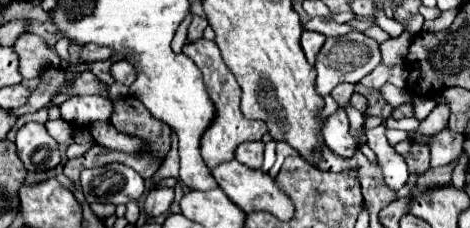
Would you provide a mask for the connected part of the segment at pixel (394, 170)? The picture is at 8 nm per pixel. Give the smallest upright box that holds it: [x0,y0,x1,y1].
[367,124,409,190]

